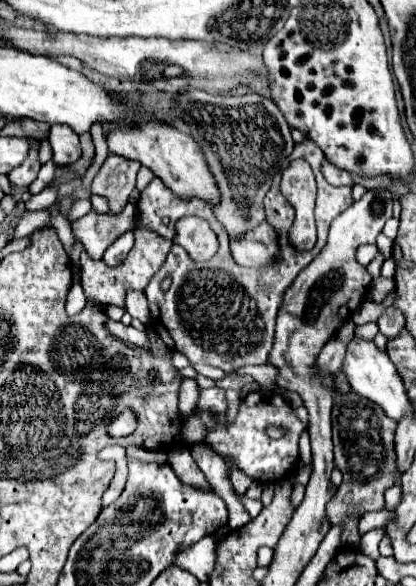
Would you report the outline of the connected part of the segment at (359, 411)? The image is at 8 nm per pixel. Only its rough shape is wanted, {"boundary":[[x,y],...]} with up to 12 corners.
{"boundary":[[359,394],[333,400],[343,484],[327,520],[383,510],[397,424]]}

